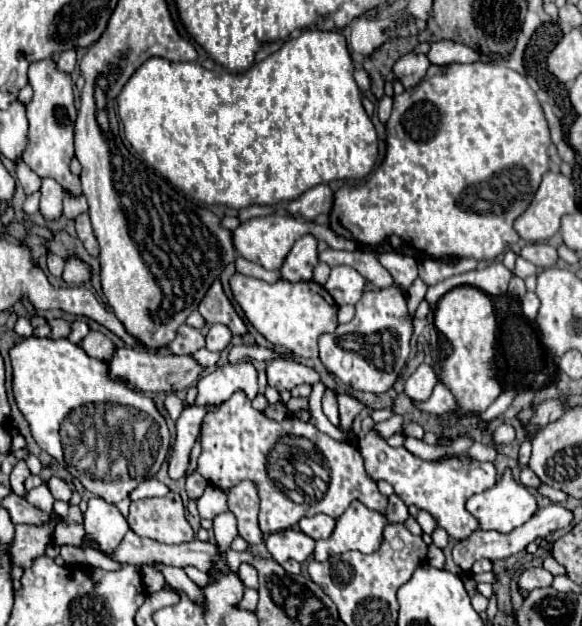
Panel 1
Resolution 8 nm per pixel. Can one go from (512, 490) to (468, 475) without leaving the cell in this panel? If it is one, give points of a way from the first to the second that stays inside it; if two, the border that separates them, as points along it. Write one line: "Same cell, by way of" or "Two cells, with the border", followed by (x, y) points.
Two cells, with the border (479, 528), (478, 520), (471, 513), (468, 513), (468, 510), (465, 508), (466, 501), (472, 495), (491, 489), (497, 482)

